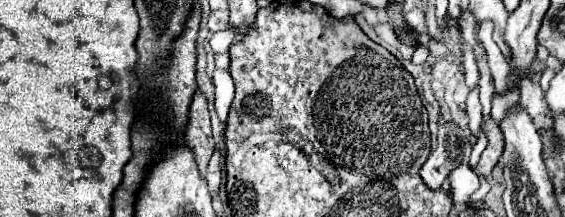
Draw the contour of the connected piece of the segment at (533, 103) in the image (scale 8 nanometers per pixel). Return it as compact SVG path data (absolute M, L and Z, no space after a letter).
M525 78L519 84L519 92L521 92L521 98L519 98L519 104L517 104L519 110L527 112L529 116L531 114L549 114L549 106L545 102L543 90L539 88L539 84L533 84L531 78Z

